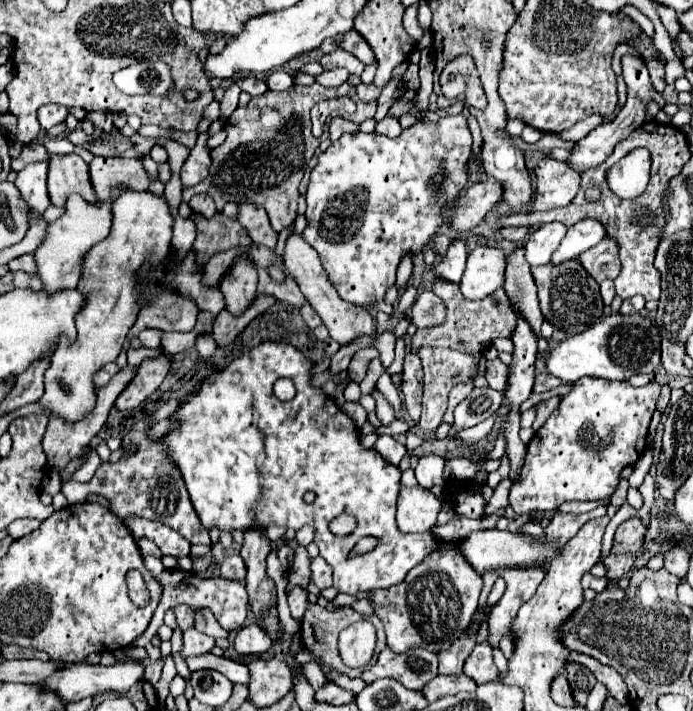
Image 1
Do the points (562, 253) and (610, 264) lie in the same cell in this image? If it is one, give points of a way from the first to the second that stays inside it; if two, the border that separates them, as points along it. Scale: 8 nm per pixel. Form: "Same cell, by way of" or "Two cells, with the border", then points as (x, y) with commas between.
Two cells, with the border (577, 259), (582, 253), (584, 253), (584, 251), (591, 249), (592, 247), (594, 247), (595, 244), (601, 243), (602, 239), (605, 239), (605, 237)

